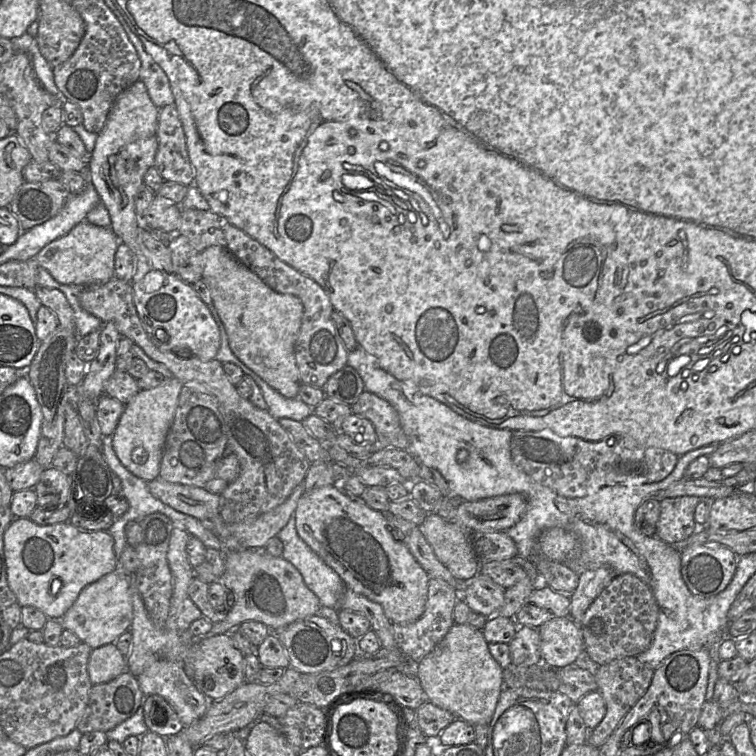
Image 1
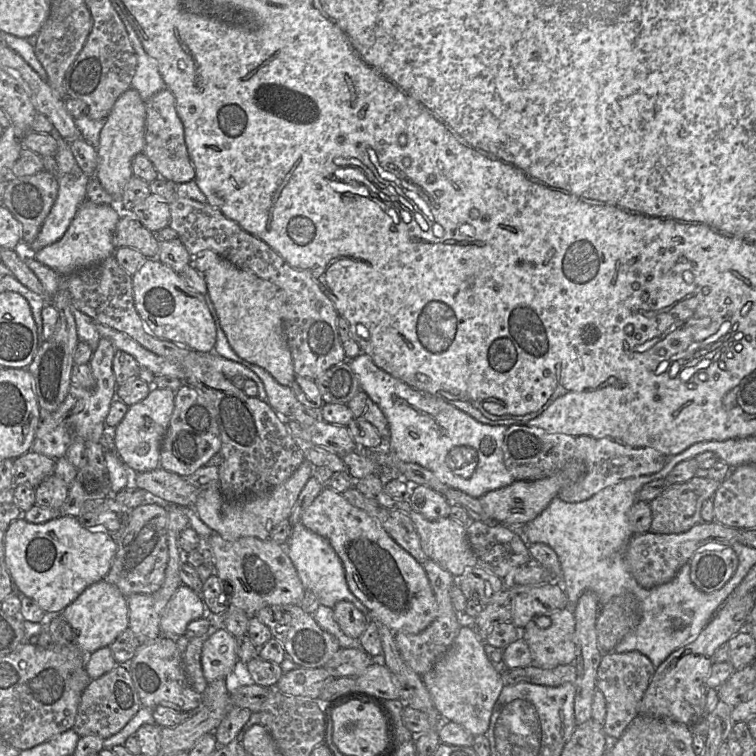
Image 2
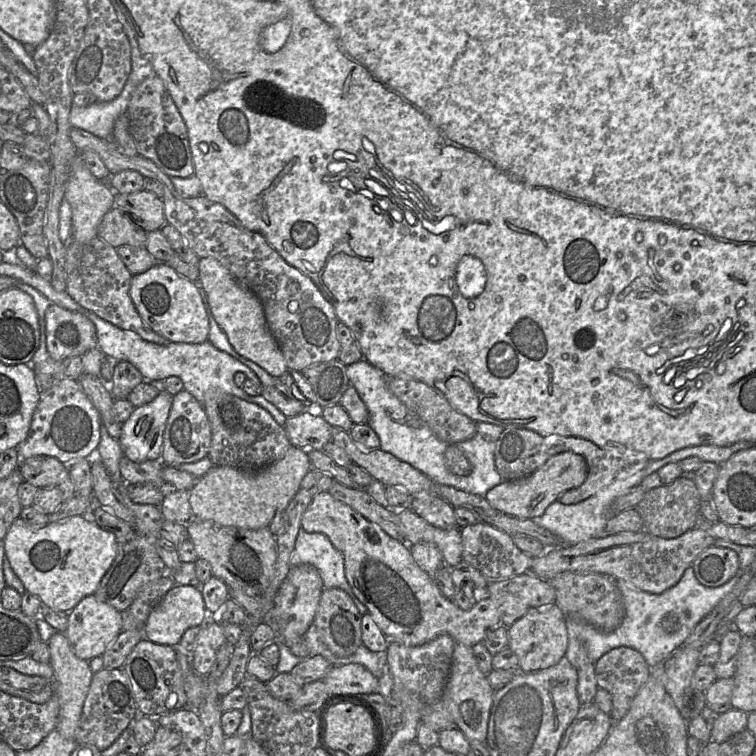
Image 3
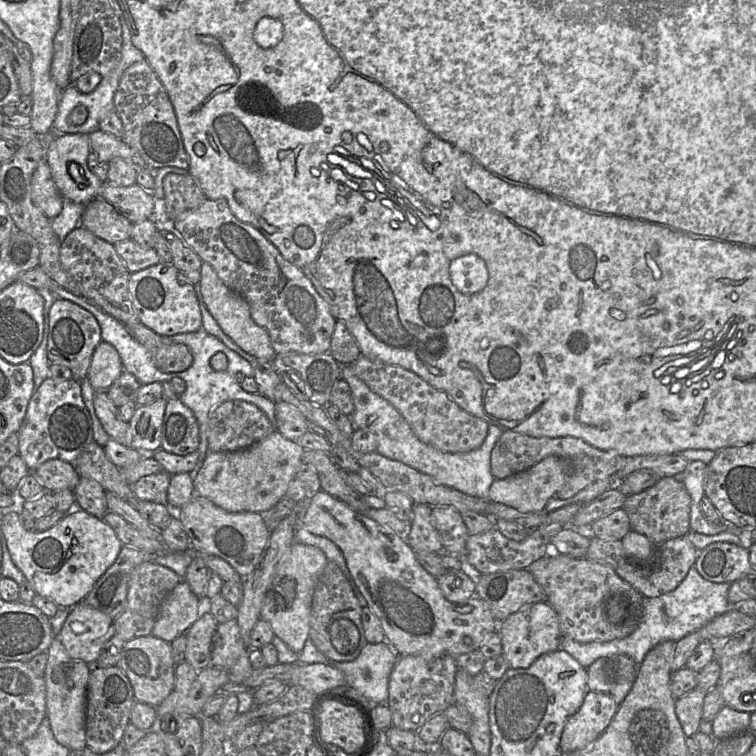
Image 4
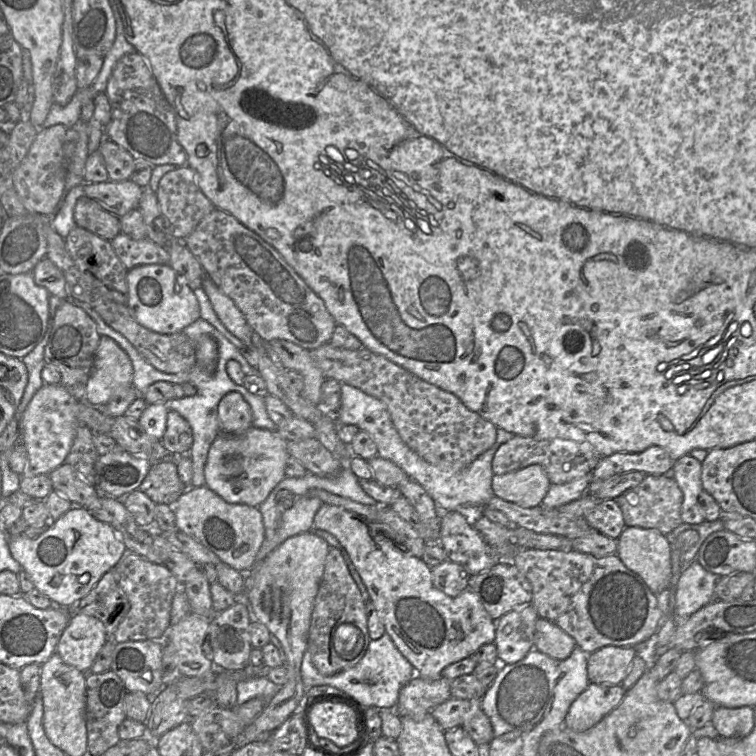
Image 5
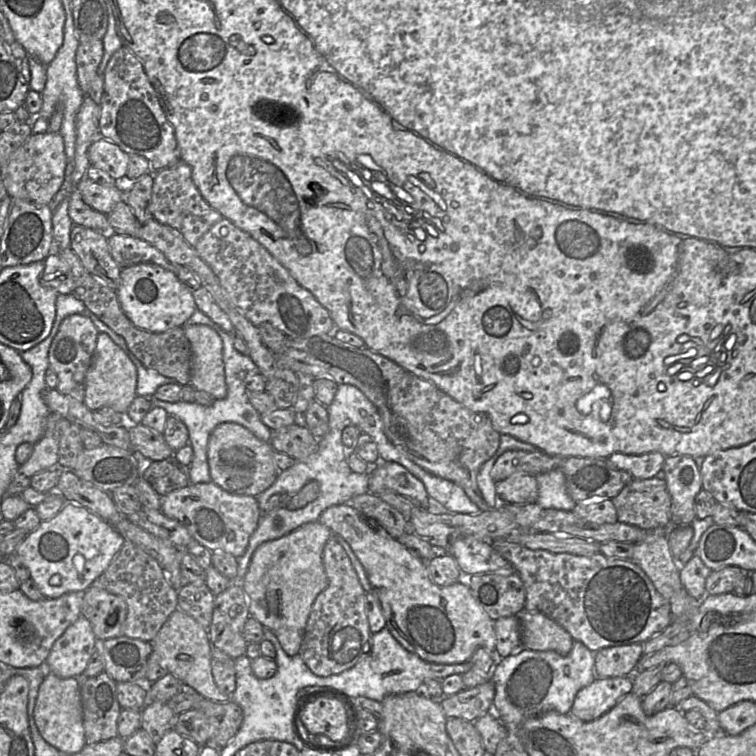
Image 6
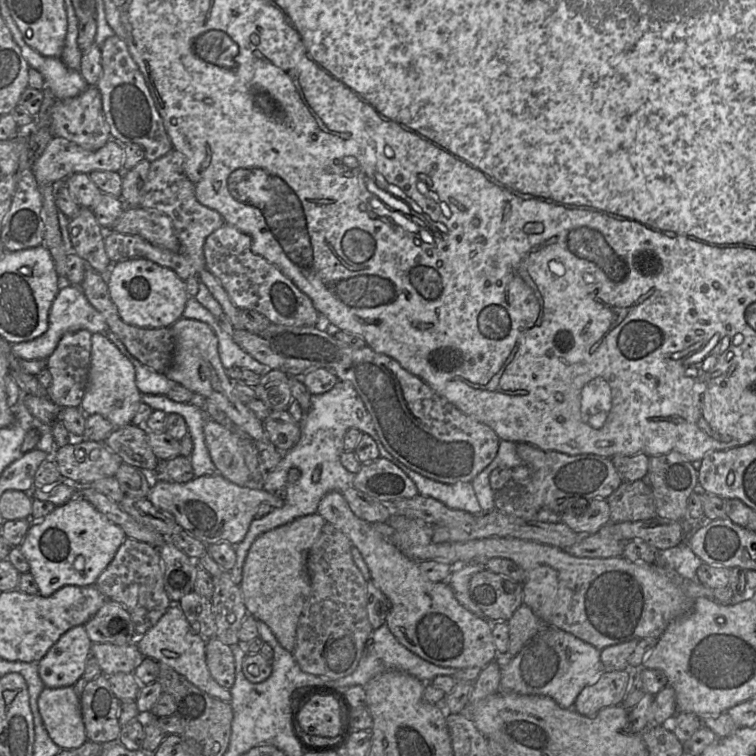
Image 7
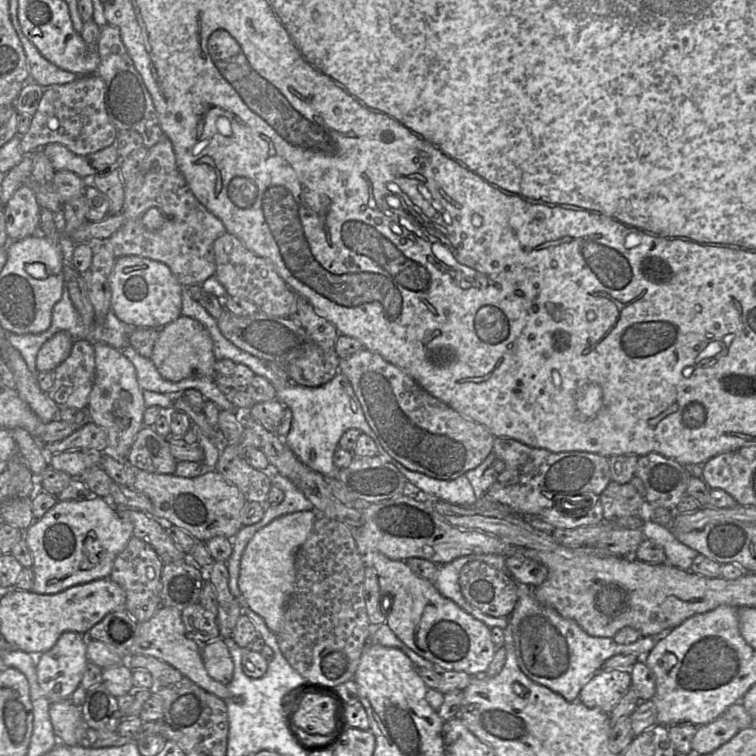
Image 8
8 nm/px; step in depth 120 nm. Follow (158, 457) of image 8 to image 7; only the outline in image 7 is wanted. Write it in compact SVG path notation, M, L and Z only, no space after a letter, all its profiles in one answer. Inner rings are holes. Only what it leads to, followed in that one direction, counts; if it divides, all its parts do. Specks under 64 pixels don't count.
M129 424L115 428L104 444L120 456L123 463L139 470L154 471L159 459L148 444L147 433L144 426Z

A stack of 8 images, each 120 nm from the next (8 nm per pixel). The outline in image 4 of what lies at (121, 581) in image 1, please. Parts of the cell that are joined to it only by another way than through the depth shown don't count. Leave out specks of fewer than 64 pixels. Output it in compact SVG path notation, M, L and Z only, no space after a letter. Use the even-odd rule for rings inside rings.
M80 602L74 607L70 608L72 610L70 611L66 621L64 622L59 635L55 636L55 638L58 638L61 641L67 653L73 659L81 660L86 663L95 662L97 661L104 645L115 635L114 620L105 613L85 604L84 602Z

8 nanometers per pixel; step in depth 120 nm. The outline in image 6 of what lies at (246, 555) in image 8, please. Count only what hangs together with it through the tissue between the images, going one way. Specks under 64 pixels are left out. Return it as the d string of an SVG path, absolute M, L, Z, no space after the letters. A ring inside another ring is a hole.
M320 521L301 525L281 538L266 541L254 551L241 582L249 601L249 614L278 638L288 656L299 654L312 605L327 586L323 550L331 530Z

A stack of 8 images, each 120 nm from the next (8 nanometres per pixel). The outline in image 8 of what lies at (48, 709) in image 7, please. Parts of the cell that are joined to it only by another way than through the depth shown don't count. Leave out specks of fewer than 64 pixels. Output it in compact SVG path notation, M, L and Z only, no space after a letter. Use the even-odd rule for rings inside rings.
M67 699L50 703L49 715L57 740L68 746L78 745L76 729L82 717L80 708Z

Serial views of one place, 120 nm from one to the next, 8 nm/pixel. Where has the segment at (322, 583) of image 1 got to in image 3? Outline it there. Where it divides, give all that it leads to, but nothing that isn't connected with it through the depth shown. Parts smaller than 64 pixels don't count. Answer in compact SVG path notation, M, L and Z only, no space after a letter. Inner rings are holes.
M302 527L298 532L295 547L290 557L292 567L314 566L323 581L324 589L340 588L353 600L361 615L368 613L366 606L355 596L345 576L342 553L322 533L308 533Z

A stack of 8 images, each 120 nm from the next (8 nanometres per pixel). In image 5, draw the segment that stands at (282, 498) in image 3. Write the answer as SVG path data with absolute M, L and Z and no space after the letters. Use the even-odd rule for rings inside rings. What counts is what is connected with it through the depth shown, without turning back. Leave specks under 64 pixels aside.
M251 427L241 434L220 433L213 441L204 467L205 485L223 500L232 504L246 504L258 507L273 488L285 477L285 466L290 457L287 441L277 431Z

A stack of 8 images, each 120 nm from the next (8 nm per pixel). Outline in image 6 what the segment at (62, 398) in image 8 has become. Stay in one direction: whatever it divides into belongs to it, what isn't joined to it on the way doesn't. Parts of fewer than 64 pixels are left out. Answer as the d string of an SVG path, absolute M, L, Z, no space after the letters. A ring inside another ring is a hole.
M81 314L67 316L61 322L48 352L50 367L58 377L56 389L74 399L84 402L85 378L91 364L99 331L91 319Z

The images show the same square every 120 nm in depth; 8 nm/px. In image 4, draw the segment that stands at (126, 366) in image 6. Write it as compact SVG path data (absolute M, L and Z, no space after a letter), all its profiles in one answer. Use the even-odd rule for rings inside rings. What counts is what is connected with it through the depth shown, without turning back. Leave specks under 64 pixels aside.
M101 341L93 353L87 375L93 389L107 392L123 371L118 351L110 343Z

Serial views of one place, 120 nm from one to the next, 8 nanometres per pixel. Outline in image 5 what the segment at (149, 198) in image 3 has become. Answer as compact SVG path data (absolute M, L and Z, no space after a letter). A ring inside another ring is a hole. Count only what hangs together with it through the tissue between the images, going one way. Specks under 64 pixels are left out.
M131 179L115 182L84 183L85 195L99 202L107 211L121 218L138 209L143 188Z

